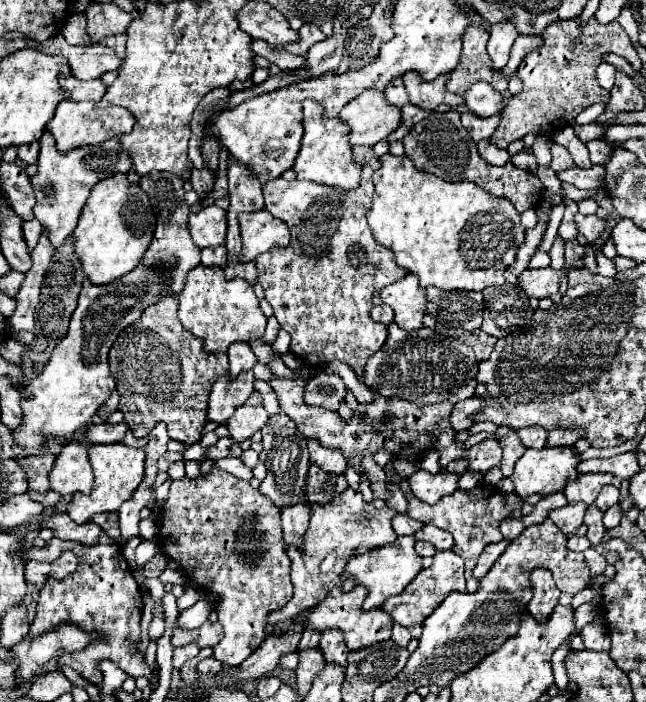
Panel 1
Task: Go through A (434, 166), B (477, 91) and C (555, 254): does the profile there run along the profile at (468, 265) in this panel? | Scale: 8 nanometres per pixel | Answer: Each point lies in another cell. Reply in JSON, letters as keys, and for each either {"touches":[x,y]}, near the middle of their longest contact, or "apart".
{"A":{"touches":[461,181]},"B":"apart","C":"apart"}

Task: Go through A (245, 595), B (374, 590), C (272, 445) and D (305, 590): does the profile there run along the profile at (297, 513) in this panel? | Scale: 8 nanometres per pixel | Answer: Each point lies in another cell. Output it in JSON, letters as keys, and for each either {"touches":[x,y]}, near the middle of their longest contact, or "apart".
{"A":{"touches":[281,528]},"B":"apart","C":{"touches":[293,503]},"D":{"touches":[308,522]}}

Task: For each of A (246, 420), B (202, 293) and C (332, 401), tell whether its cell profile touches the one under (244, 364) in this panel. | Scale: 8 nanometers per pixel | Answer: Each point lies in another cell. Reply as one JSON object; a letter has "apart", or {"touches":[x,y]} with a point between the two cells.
{"A":"apart","B":{"touches":[236,342]},"C":"apart"}

